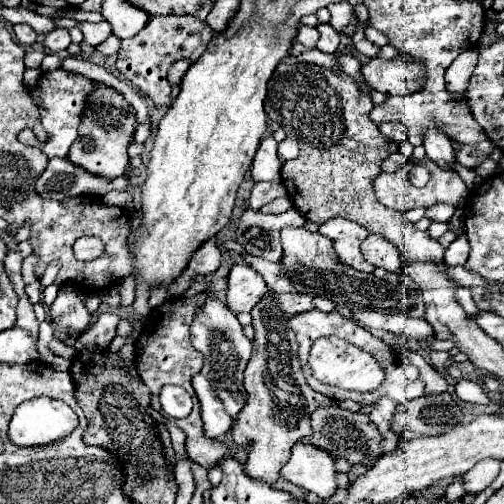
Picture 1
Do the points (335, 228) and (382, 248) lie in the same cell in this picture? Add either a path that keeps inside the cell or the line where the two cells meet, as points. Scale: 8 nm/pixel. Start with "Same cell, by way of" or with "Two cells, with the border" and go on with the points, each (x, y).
Two cells, with the border (369, 234), (361, 244), (361, 252), (364, 259), (374, 265), (375, 268)

